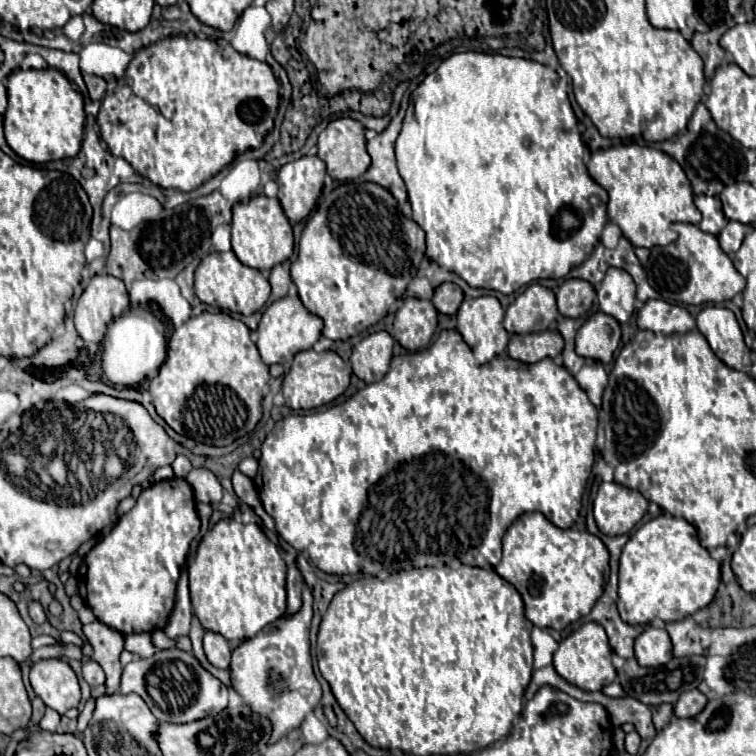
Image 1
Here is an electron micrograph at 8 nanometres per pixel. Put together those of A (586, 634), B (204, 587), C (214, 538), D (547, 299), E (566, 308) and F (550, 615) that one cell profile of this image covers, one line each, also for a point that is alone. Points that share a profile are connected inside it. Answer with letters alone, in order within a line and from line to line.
A
B C
D
E
F

